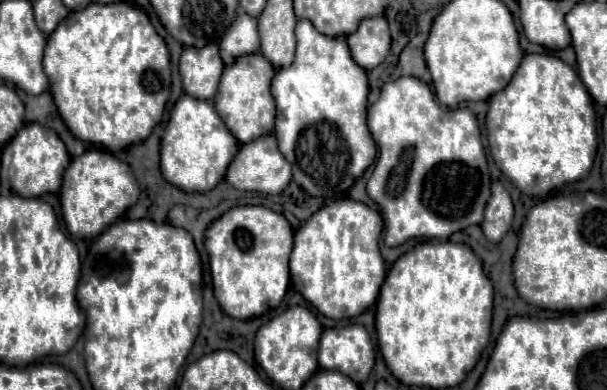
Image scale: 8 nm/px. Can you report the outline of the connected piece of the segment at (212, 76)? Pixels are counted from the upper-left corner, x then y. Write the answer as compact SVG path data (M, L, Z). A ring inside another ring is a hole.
M218 45L196 49L186 47L180 57L180 77L184 91L196 99L212 99L218 91L218 81L224 71L224 63L218 53Z

